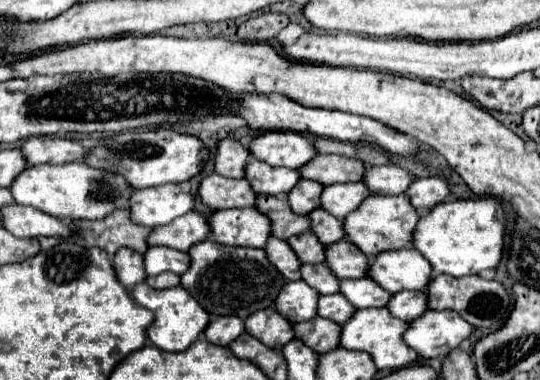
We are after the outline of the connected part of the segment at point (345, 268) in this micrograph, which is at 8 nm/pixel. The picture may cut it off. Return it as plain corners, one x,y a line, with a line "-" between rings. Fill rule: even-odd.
342,239
340,243
328,245
328,255
324,259
332,271
336,271
336,277
342,279
360,279
366,275
368,257
350,241

